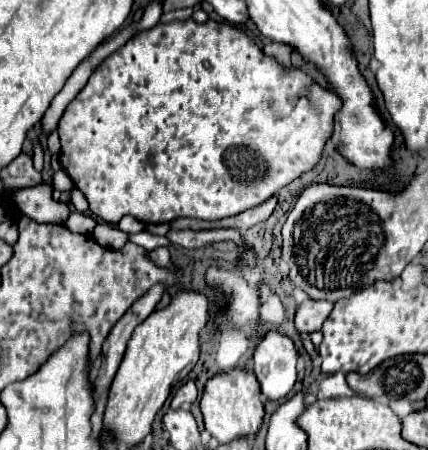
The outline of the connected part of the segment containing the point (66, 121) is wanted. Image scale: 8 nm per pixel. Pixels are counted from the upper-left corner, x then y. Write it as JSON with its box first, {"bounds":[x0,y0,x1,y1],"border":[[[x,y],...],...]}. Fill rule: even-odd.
{"bounds":[60,20,340,224],"border":[[[172,20],[168,24],[156,24],[152,30],[134,36],[126,46],[114,52],[100,68],[90,76],[82,92],[68,104],[60,122],[60,164],[76,184],[76,188],[86,196],[94,216],[104,222],[118,224],[122,216],[130,214],[144,224],[172,222],[174,218],[200,218],[200,220],[220,220],[226,216],[236,216],[248,208],[266,202],[274,192],[290,184],[300,174],[312,170],[320,160],[326,140],[332,136],[334,114],[340,110],[340,100],[332,90],[324,90],[310,80],[304,72],[290,68],[286,72],[274,58],[268,58],[242,30],[228,24],[218,24],[208,20],[206,24],[196,24],[190,20]]]}

